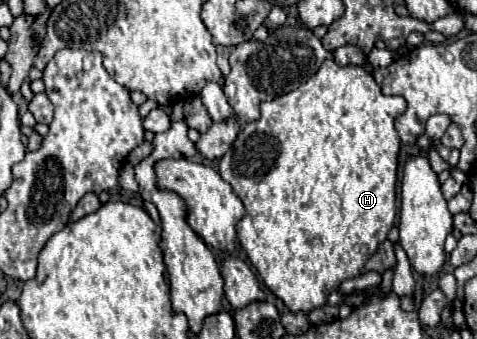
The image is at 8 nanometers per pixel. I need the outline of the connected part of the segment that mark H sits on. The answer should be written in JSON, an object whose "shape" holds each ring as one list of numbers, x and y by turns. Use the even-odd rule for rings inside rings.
{"shape":[[325,61,321,69,309,77,299,89,285,93,281,97,275,97,273,101,265,101,261,105,261,117,257,121,251,121,243,125,241,133,237,135,231,149,221,157,219,161,219,175,233,187,235,195,245,205,245,217,237,223,237,241,245,249,251,265,257,269,259,277,263,279,265,287,285,303,285,307,291,313,305,313,309,315,311,309,319,309,327,305,329,293,337,291,343,281,361,277,365,273,365,261,377,251,381,241,387,239,387,233,391,231,397,207,395,207,395,183,397,183,397,153,399,153,399,135,393,127,393,121,397,115,405,111,405,99,403,97,385,97,375,83,375,79,363,71,363,67,341,67,335,61]]}

